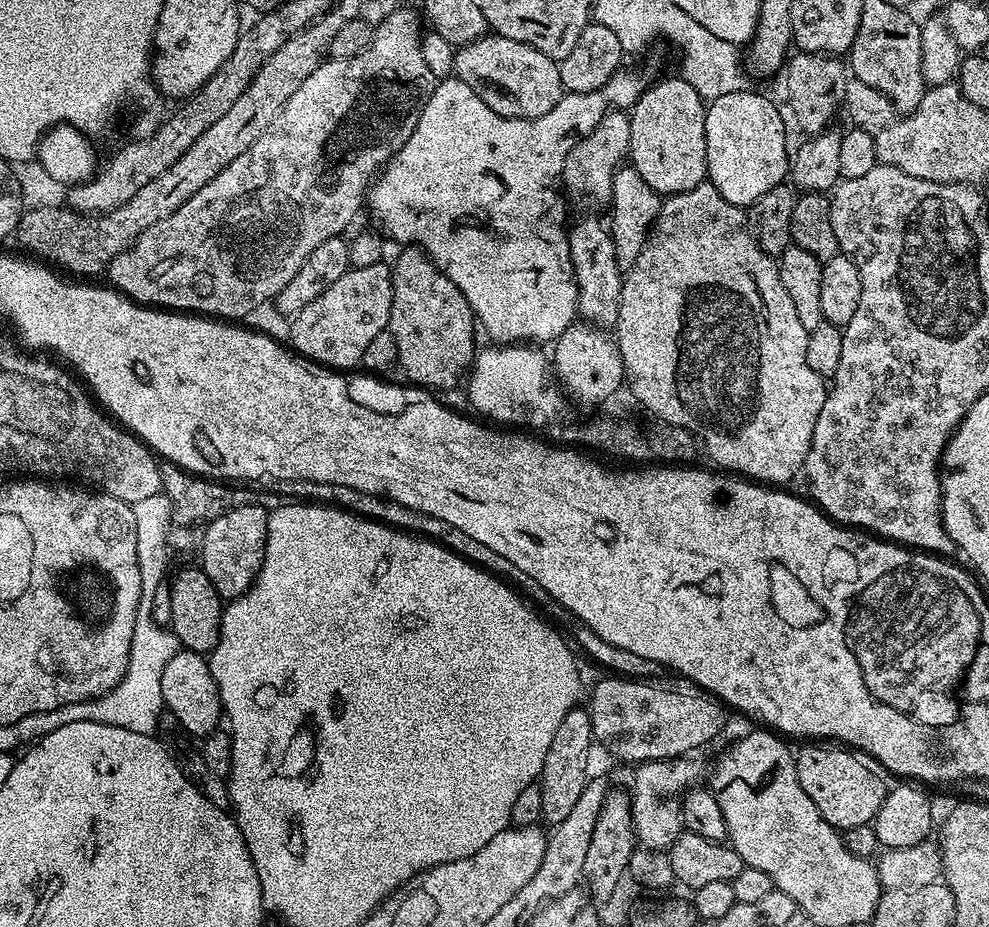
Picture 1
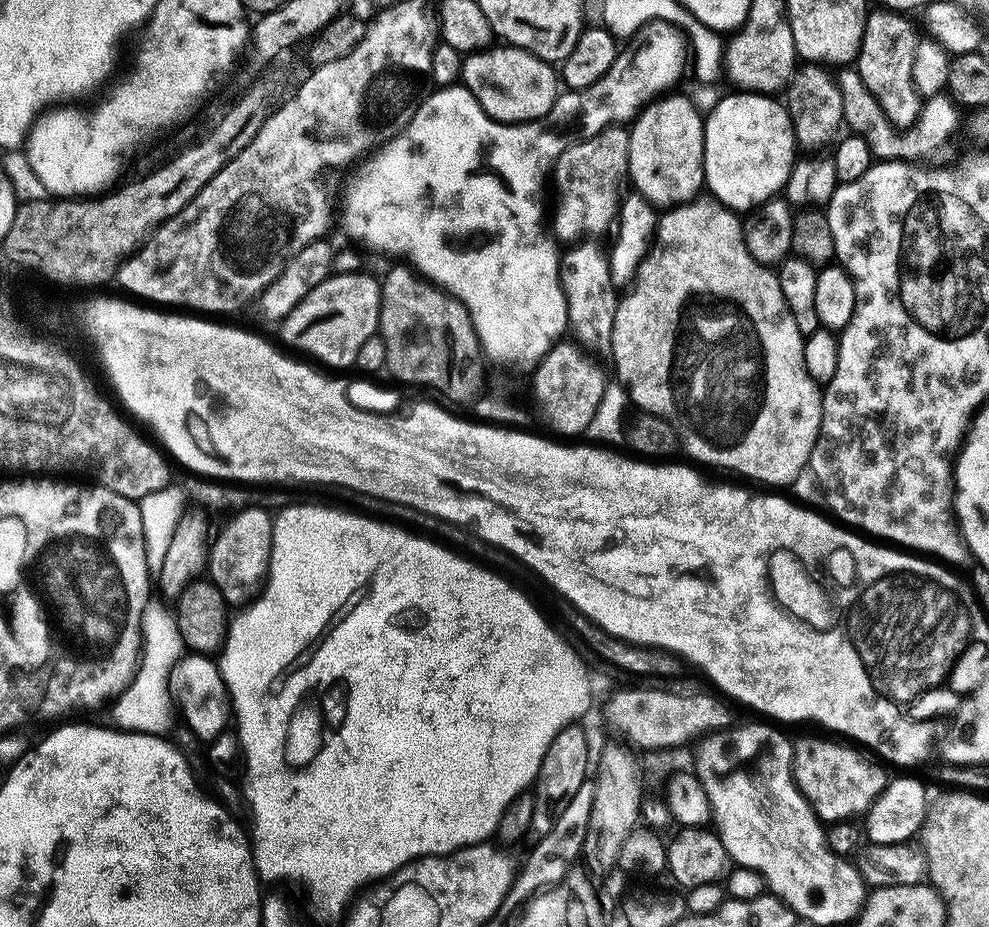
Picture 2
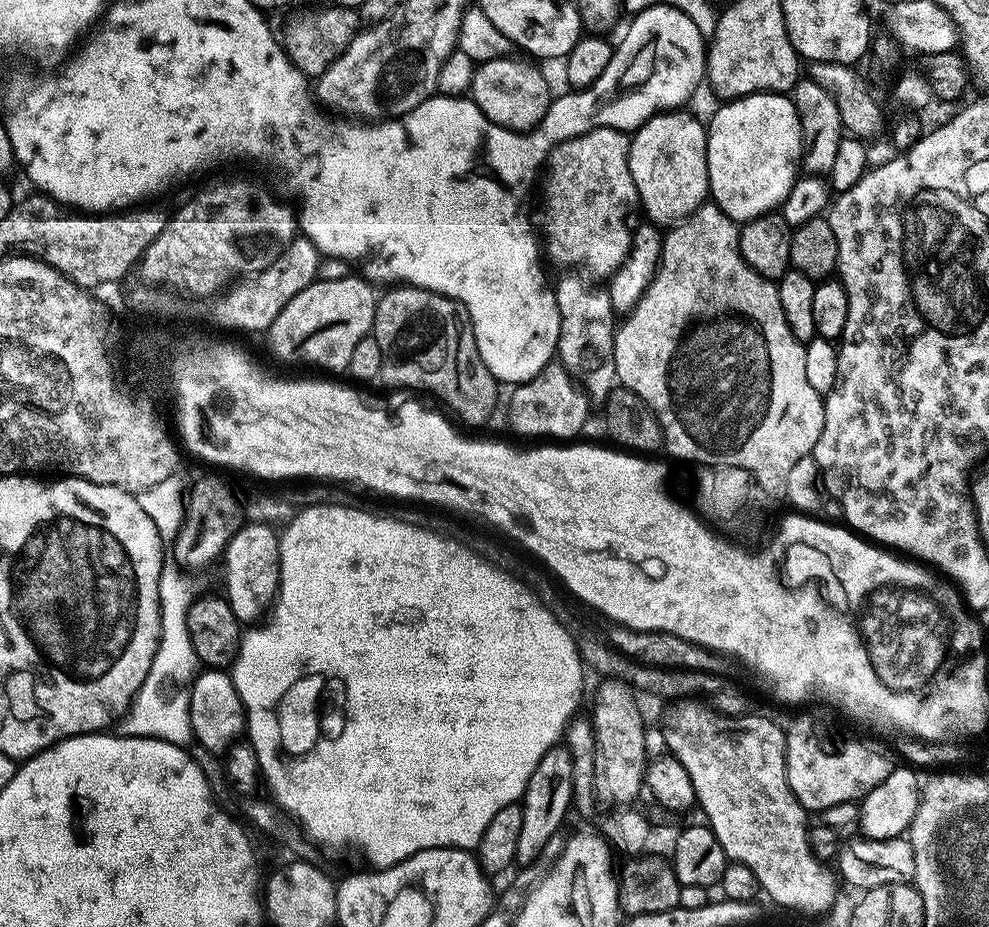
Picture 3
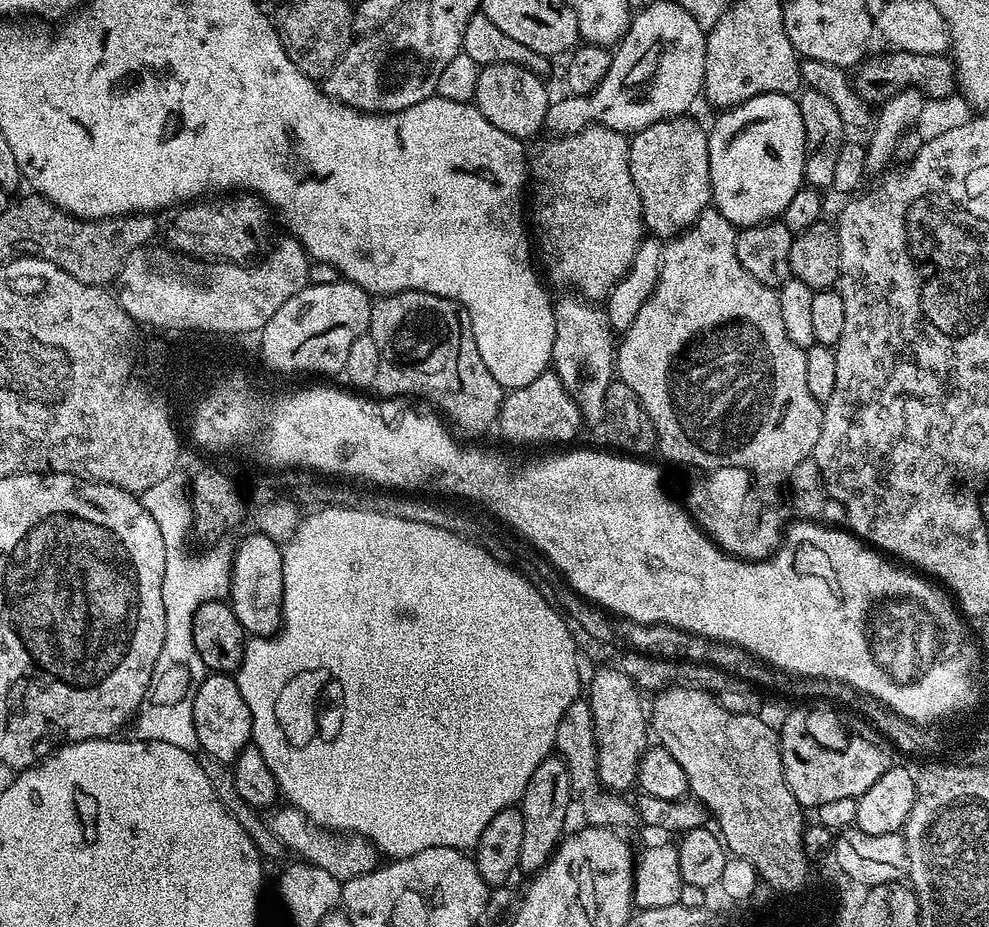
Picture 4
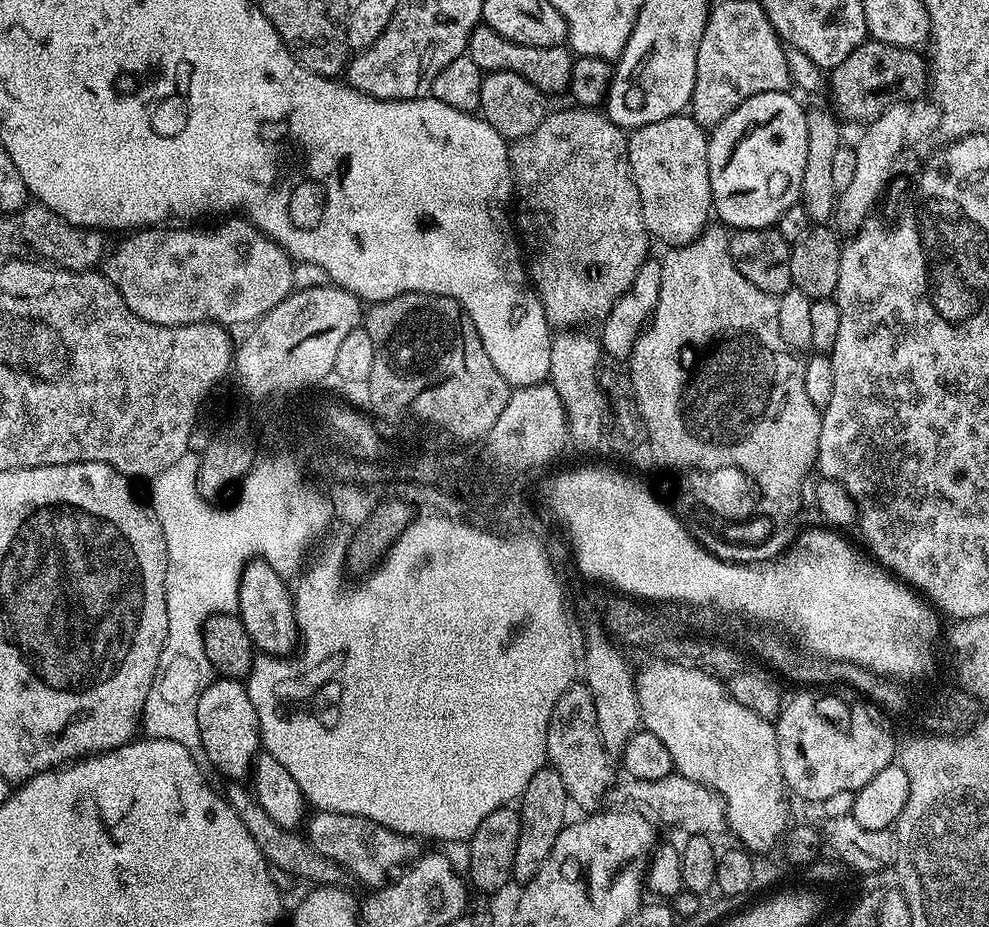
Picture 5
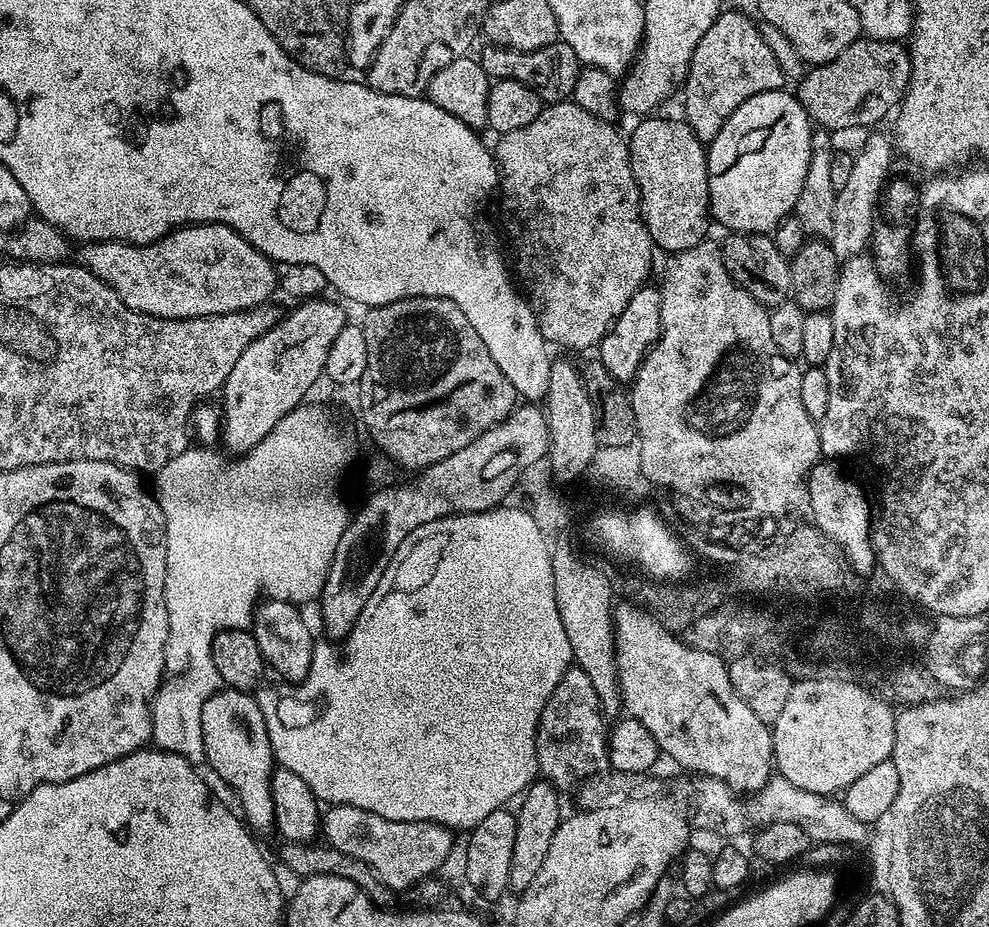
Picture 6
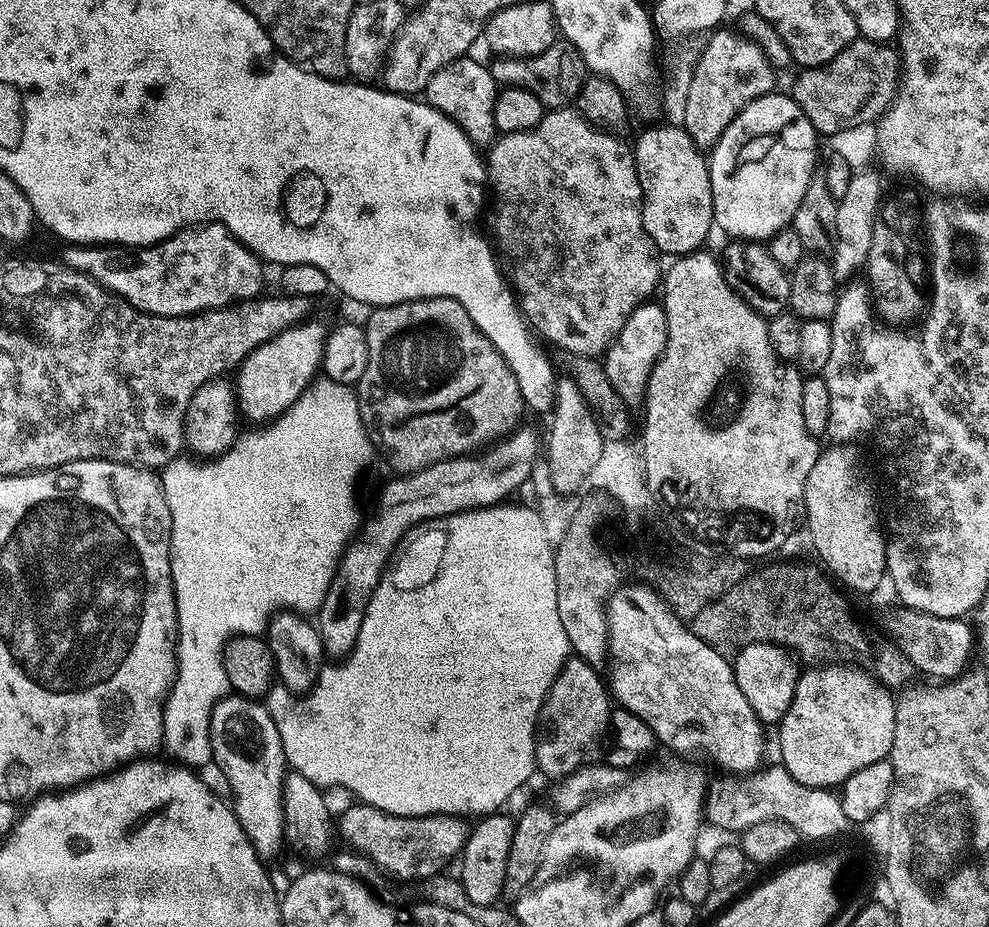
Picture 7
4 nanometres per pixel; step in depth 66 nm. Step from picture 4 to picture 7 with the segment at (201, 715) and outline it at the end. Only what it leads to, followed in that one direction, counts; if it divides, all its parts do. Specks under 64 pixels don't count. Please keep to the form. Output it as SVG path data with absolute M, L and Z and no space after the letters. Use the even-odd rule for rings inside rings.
M228 694L220 699L213 708L212 721L209 726L209 738L212 743L212 759L215 766L220 767L228 788L232 791L230 803L236 813L238 822L250 838L254 850L261 858L276 856L280 847L285 847L284 838L284 777L286 761L282 750L282 738L278 738L278 726L274 726L274 718L267 707L260 705L261 701L239 694Z

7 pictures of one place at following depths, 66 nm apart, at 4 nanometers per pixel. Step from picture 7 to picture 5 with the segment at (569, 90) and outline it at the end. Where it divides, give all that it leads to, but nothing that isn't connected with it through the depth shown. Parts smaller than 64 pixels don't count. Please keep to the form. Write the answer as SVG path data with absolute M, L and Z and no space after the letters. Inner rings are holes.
M483 22L476 25L470 34L466 54L480 68L480 71L489 72L513 72L526 78L530 86L538 86L545 97L553 98L561 92L567 93L570 86L570 72L572 70L573 53L564 44L554 46L526 46L514 42L510 38L502 38L490 25Z

